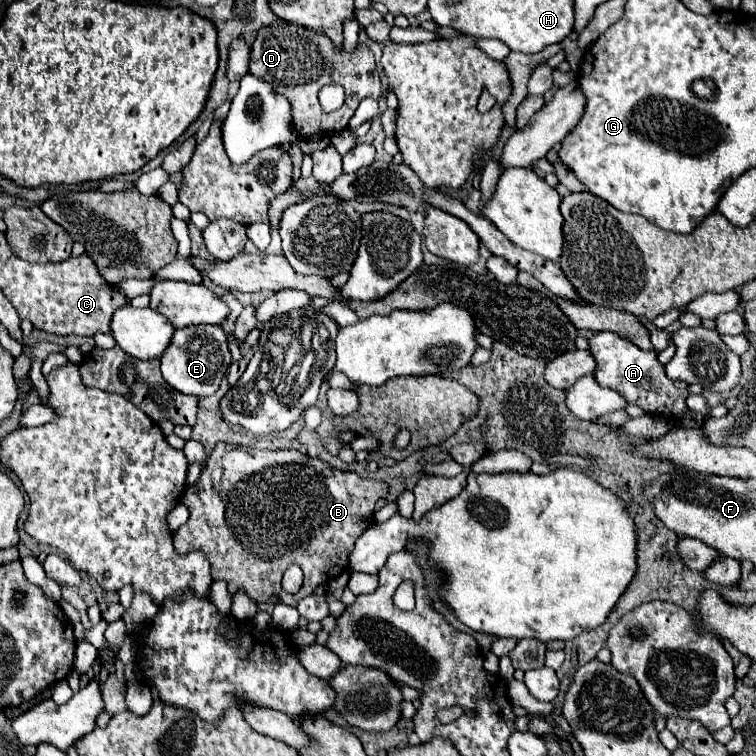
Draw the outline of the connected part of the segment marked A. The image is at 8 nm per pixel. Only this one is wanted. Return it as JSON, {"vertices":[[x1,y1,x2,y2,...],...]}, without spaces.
{"vertices":[[599,332,591,336,589,344,591,344,591,354,597,362,593,376,601,386,617,390,629,404,637,404,647,414,681,418,687,412,687,406,685,406,685,398,689,396,687,384,681,382,679,386,679,382,673,382,667,378,667,374,663,372,663,366,657,362,657,352,643,352,629,340,611,332]]}

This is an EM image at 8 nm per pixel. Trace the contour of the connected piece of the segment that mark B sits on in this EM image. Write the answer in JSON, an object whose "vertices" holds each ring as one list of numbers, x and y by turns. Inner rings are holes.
{"vertices":[[221,442,209,454,199,482,187,486,181,498,181,502,189,506,191,518,173,534,173,542,177,552,201,550,211,562,213,580,227,580,231,594,243,586,255,602,271,602,271,596,277,596,279,602,297,606,297,602,309,596,319,584,327,584,347,570,347,556,351,554,355,540,375,524,375,502,387,494,389,484,361,478,357,472,331,468,321,458,311,458,299,450,271,452],[291,564,299,564,305,574,297,594,287,594,281,588,283,572]]}

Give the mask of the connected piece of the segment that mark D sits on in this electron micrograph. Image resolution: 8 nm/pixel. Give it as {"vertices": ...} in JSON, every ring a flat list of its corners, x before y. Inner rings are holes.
{"vertices":[[275,20,273,24,257,32,257,40,251,46,249,72,271,84,275,92,289,100,295,130,303,140,315,134,329,136,345,130,363,98,371,96,377,100,381,96,381,80,371,50,367,50,365,46,357,46,355,54,337,52,327,36,307,32,305,28,293,26,283,20],[327,84,339,84,345,88,345,104,331,114,323,112,317,98,319,90]]}

